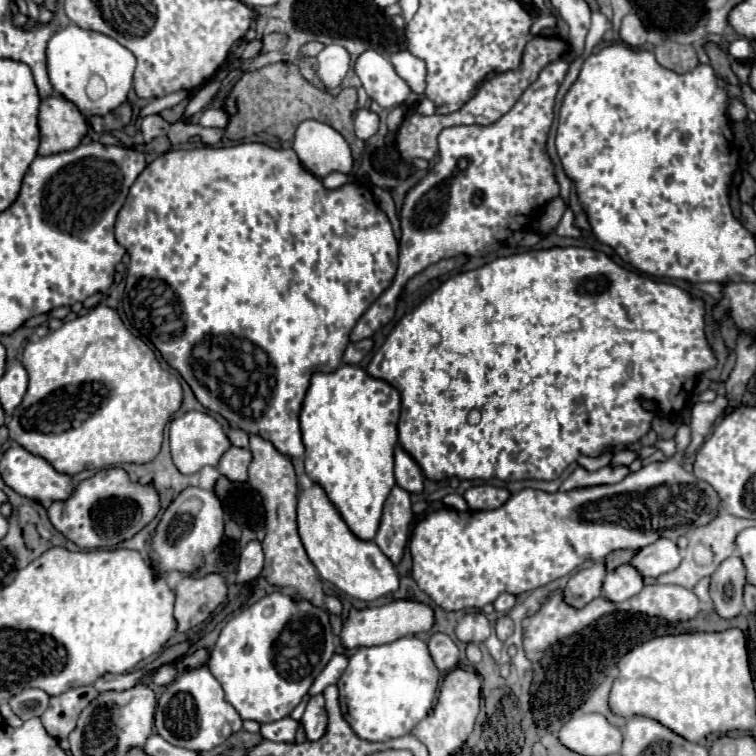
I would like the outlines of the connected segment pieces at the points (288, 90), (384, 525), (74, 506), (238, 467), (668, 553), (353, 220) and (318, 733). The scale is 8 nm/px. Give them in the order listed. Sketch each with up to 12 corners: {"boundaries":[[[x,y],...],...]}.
{"boundaries":[[[295,64],[241,76],[225,136],[267,132],[293,140],[313,118],[335,128],[359,160],[355,88],[337,96]],[[393,486],[373,542],[393,564],[403,556],[413,510]],[[99,470],[63,502],[63,536],[111,548],[157,516],[153,484]],[[231,446],[219,472],[231,482],[247,482],[251,452]],[[659,538],[631,564],[643,578],[657,578],[681,564],[673,540]],[[293,150],[131,186],[123,308],[195,398],[303,456],[397,272],[371,190]],[[321,694],[307,702],[301,726],[307,740],[327,732],[327,710]]]}

